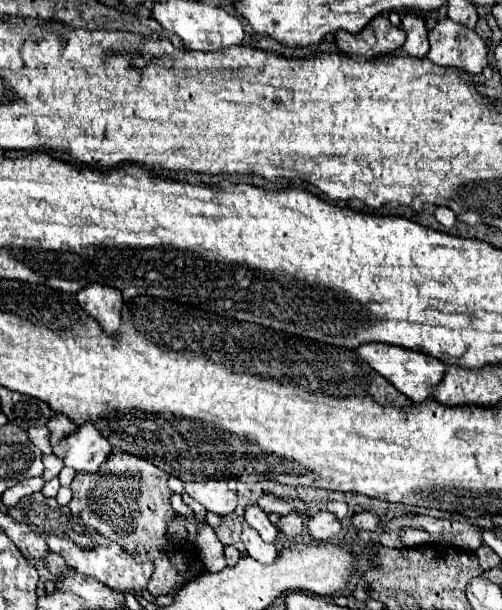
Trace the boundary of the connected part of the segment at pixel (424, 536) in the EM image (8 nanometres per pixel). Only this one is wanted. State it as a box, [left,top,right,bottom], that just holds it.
[401,528,429,546]

